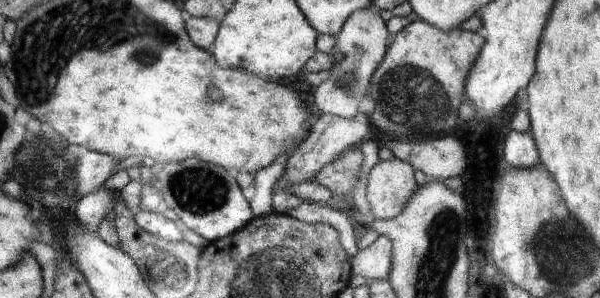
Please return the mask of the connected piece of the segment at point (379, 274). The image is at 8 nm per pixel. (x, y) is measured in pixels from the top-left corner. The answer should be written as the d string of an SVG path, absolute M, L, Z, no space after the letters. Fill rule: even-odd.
M378 235L377 240L365 248L358 249L350 259L352 274L365 276L367 282L387 279L392 263L392 244L385 235Z

